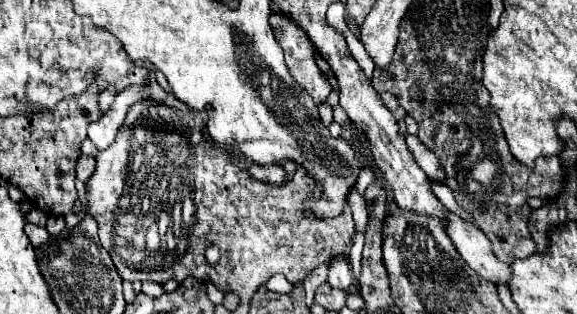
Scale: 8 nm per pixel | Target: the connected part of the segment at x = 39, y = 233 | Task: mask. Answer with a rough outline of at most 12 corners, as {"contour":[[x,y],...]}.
{"contour":[[25,224],[25,234],[33,246],[47,242],[43,226]]}

